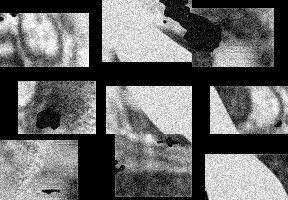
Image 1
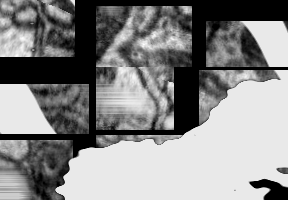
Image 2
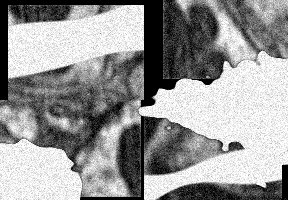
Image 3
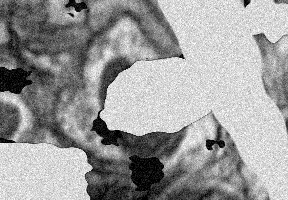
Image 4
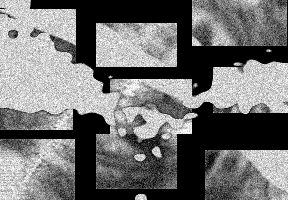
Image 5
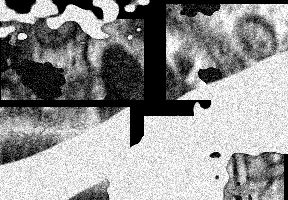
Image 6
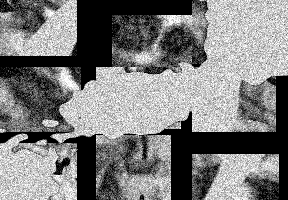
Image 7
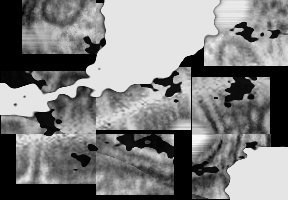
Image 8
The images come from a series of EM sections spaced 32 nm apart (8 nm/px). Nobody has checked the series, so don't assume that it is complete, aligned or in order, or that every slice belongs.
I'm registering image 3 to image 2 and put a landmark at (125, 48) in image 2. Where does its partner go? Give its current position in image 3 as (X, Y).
(162, 167)

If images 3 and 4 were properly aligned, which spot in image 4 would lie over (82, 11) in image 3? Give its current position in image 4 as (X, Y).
(196, 139)

